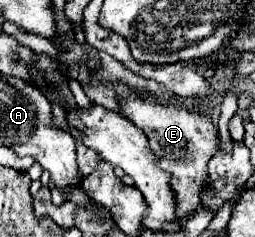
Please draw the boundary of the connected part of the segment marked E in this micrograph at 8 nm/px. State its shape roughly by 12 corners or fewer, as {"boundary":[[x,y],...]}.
{"boundary":[[117,84],[123,112],[171,174],[177,218],[207,186],[219,132],[207,116],[145,102]]}

